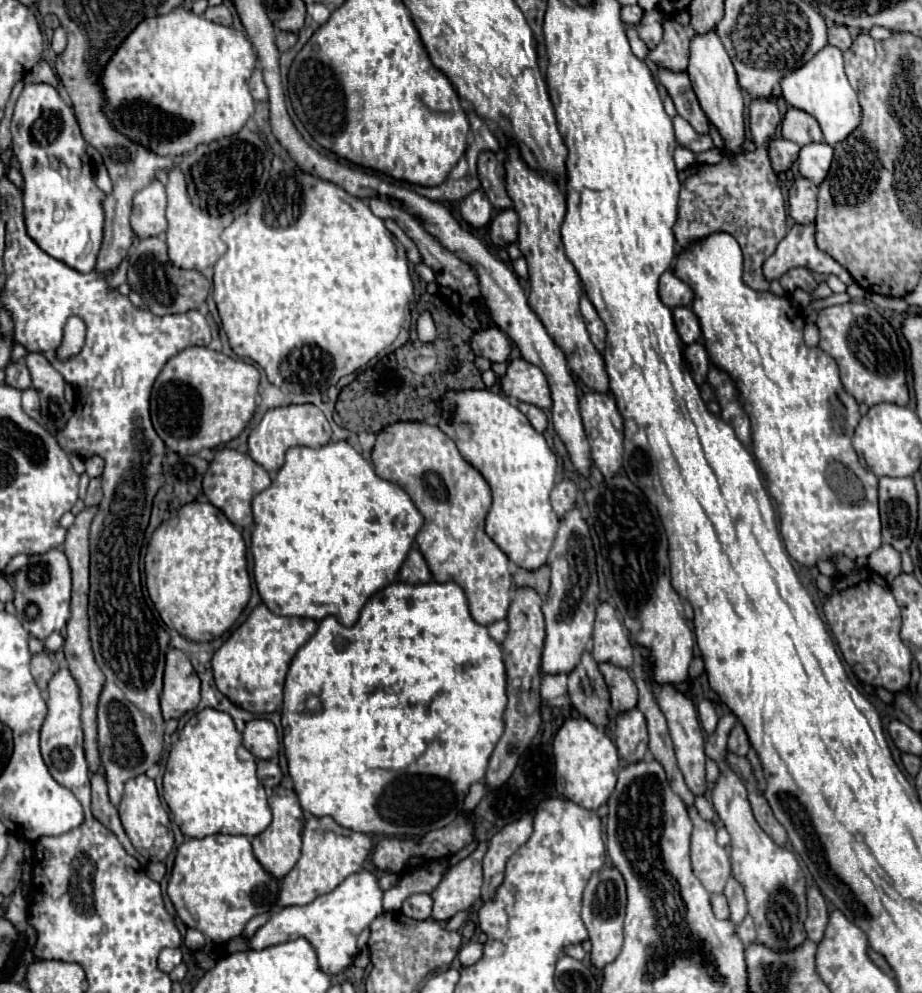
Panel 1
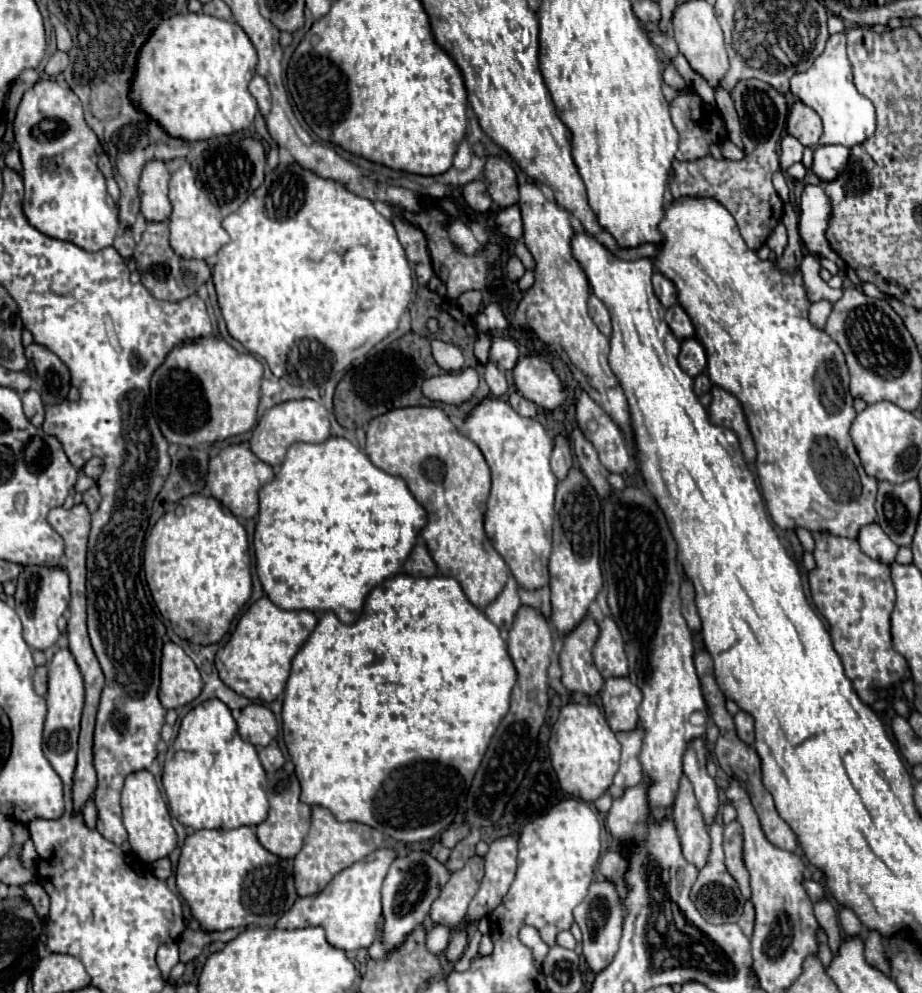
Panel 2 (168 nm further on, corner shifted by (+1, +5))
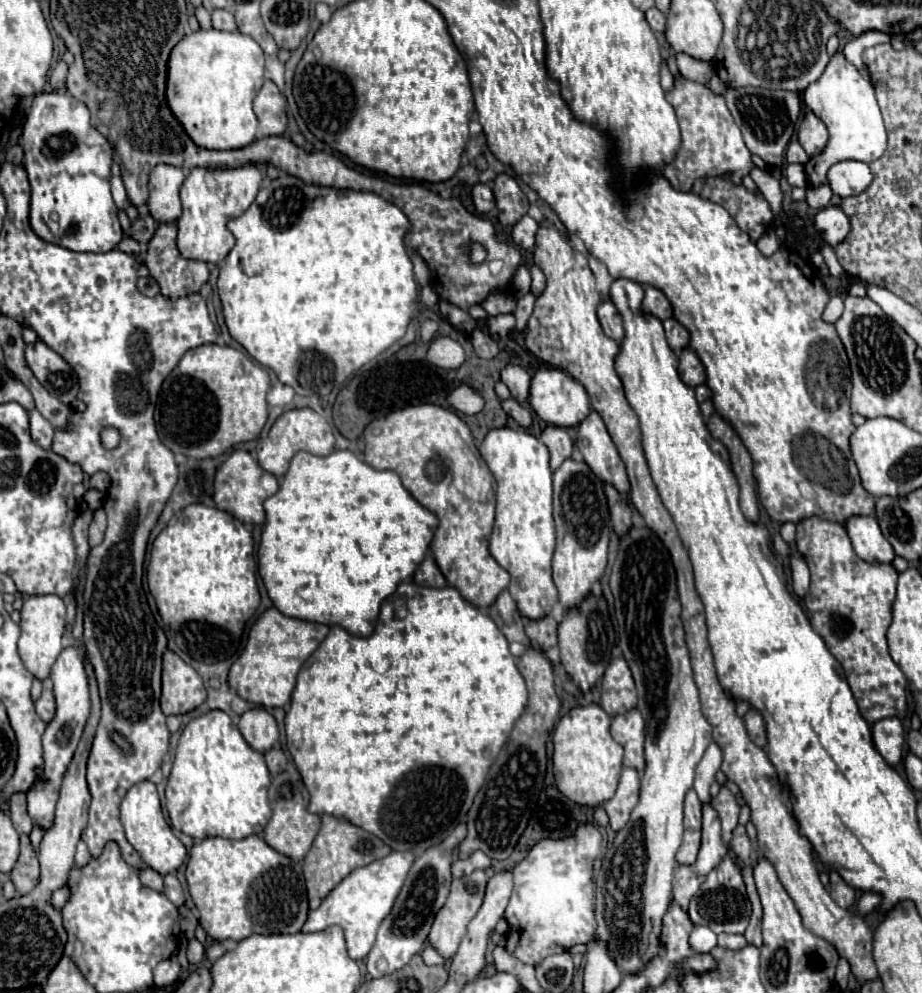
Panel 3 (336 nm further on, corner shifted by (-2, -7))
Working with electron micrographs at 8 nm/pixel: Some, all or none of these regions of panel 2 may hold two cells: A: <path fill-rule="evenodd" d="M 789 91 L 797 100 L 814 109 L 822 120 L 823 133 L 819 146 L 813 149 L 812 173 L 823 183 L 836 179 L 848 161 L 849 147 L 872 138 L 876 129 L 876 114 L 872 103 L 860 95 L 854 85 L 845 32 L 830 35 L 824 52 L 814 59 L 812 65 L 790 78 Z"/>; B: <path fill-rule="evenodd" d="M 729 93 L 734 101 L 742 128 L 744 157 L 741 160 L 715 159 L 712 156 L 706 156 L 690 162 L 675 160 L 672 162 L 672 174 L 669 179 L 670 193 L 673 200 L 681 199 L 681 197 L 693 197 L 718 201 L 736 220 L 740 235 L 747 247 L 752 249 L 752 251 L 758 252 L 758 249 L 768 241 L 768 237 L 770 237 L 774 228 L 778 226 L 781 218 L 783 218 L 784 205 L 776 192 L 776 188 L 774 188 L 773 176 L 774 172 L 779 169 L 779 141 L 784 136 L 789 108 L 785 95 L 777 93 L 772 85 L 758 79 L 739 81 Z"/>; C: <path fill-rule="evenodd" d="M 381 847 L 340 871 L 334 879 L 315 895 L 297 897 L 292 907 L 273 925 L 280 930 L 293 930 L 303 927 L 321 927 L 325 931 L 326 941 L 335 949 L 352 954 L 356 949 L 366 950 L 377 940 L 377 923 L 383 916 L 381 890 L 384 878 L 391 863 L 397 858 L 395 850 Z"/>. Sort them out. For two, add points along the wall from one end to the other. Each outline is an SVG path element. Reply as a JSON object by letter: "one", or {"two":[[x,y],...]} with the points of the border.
{"A":{"two":[[819,145],[834,143],[842,144],[848,148]]},"B":"one","C":"one"}

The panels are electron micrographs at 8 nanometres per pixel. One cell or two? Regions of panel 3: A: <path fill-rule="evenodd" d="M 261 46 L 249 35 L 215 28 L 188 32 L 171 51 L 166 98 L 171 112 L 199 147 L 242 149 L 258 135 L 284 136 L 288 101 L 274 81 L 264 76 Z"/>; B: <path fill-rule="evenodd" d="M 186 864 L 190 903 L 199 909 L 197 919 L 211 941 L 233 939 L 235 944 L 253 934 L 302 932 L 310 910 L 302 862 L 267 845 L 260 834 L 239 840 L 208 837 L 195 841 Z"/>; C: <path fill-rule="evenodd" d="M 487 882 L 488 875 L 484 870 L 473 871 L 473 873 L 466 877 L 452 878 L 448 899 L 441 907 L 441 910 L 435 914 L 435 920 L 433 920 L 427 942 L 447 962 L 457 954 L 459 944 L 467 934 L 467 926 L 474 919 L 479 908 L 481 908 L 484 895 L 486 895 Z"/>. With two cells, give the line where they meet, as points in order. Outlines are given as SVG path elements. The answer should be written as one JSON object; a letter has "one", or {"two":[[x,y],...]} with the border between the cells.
{"A":{"two":[[266,80],[256,92],[251,104],[252,111],[257,119],[259,134]]},"B":"one","C":"one"}

